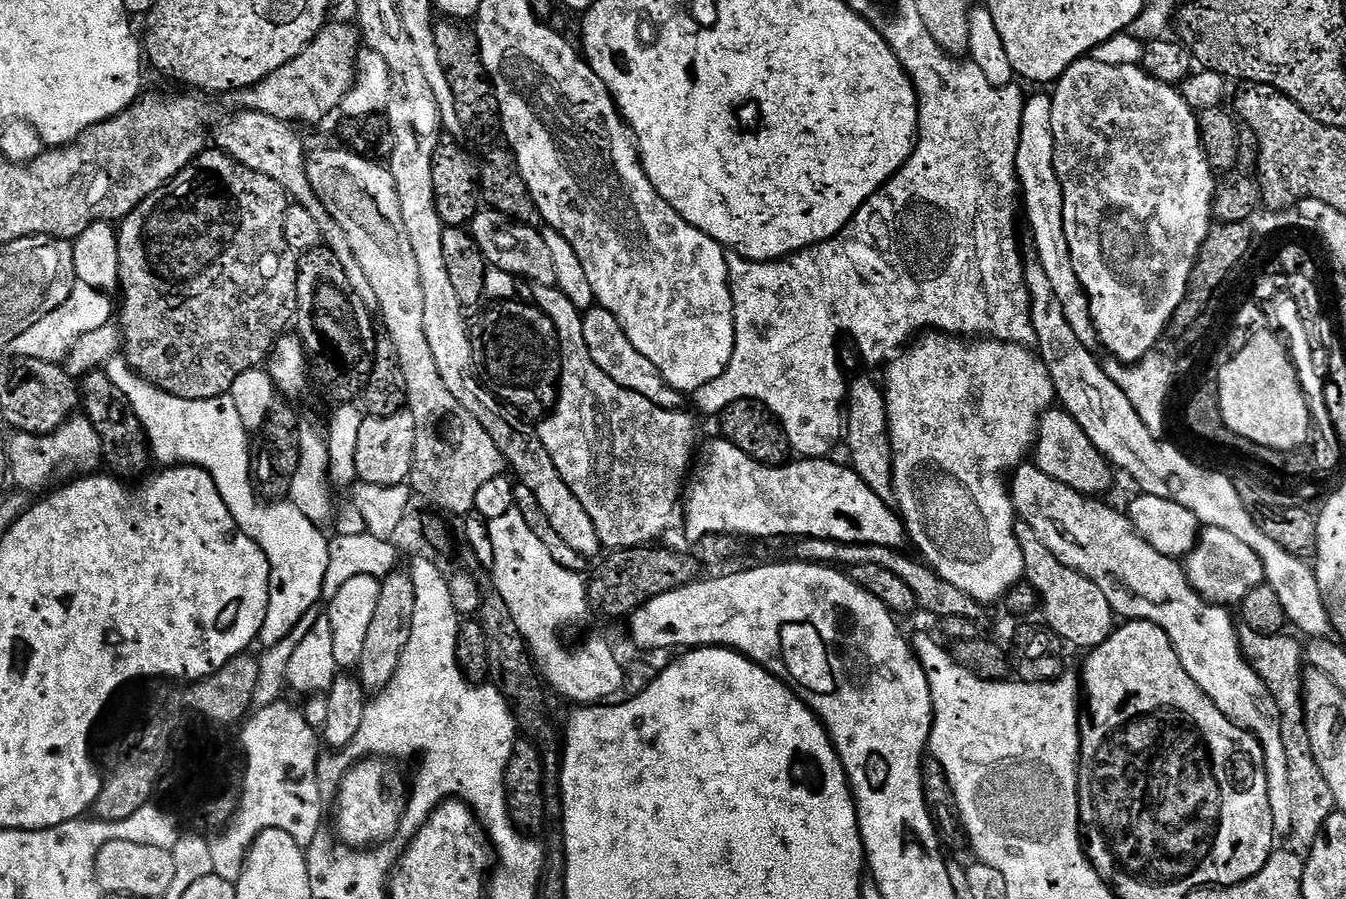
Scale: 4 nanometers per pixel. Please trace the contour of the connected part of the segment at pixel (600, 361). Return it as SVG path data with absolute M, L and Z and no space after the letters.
M593 306L583 313L582 319L584 337L590 354L596 365L610 379L618 382L618 386L622 386L626 390L650 398L650 402L663 408L676 410L681 407L682 394L669 386L664 375L658 370L658 366L654 366L654 362L650 362L650 358L646 358L646 354L638 354L638 350L634 350L630 338L621 330L618 318L614 318L614 314L610 314L610 310Z

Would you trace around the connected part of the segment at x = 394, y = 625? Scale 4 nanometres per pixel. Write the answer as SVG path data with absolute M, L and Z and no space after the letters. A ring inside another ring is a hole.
M397 570L383 577L378 610L374 610L374 622L370 622L370 634L366 634L366 650L362 650L362 662L358 669L358 679L369 693L379 693L394 678L402 662L402 654L410 642L415 609L416 591L411 575L407 571Z

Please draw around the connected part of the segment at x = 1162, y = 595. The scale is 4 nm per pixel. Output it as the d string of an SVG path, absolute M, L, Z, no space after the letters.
M1032 462L1020 464L1010 480L1009 495L1017 515L1038 533L1054 556L1063 565L1090 578L1119 619L1152 621L1166 630L1190 678L1228 718L1251 731L1262 750L1262 770L1267 776L1266 790L1275 832L1282 838L1290 836L1293 833L1293 798L1280 711L1264 680L1248 664L1241 650L1239 629L1231 611L1197 592L1188 581L1185 567L1175 557L1158 553L1142 539L1127 513L1118 512L1101 499L1074 491L1065 483L1050 478Z

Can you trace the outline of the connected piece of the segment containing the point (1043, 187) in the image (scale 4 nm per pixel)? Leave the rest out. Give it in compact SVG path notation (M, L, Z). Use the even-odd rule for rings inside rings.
M1040 90L1037 96L1029 95L1024 101L1024 113L1022 114L1022 128L1020 141L1018 142L1018 154L1016 155L1016 174L1019 187L1022 189L1022 208L1028 211L1028 224L1032 227L1032 236L1036 239L1036 252L1038 262L1046 270L1046 278L1054 286L1054 294L1058 302L1062 302L1062 314L1066 314L1066 322L1078 334L1078 338L1085 346L1095 349L1098 344L1096 327L1090 314L1088 296L1084 293L1083 286L1078 282L1078 274L1074 270L1074 262L1070 254L1070 246L1066 242L1066 230L1064 229L1064 199L1062 198L1062 186L1058 174L1054 170L1054 134L1052 133L1052 97L1047 91Z

